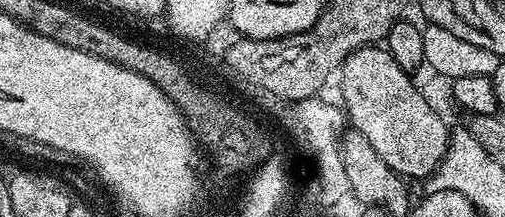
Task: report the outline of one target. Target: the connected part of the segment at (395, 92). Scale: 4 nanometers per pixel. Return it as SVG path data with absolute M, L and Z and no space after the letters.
M370 44L347 55L339 71L340 78L340 101L352 129L367 136L371 148L375 148L383 161L402 178L432 176L449 151L451 126L441 119L440 112L409 79L412 78L410 71L399 68L388 50Z

